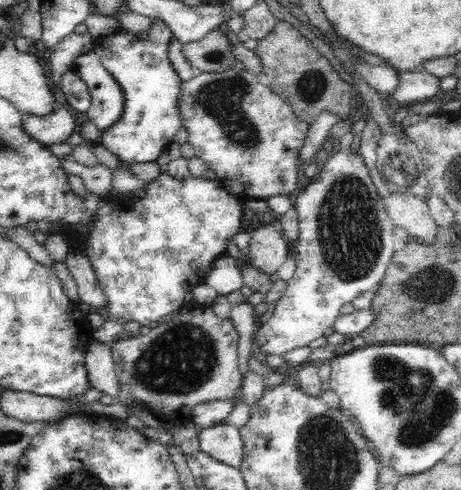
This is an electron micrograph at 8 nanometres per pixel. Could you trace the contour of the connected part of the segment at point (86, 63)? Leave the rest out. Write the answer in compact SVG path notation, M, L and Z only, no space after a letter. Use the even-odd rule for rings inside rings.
M93 51L77 57L71 70L87 84L91 96L90 106L82 117L100 130L111 127L124 110L125 96L120 84Z

